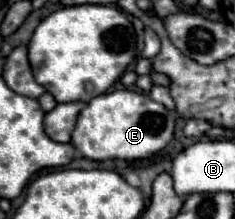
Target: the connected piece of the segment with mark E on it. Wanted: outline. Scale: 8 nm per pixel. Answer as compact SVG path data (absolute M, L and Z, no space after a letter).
M116 89L96 95L84 105L72 131L72 145L90 161L106 161L114 157L128 161L146 159L170 143L174 135L174 123L176 113L152 101L148 95L130 89Z

